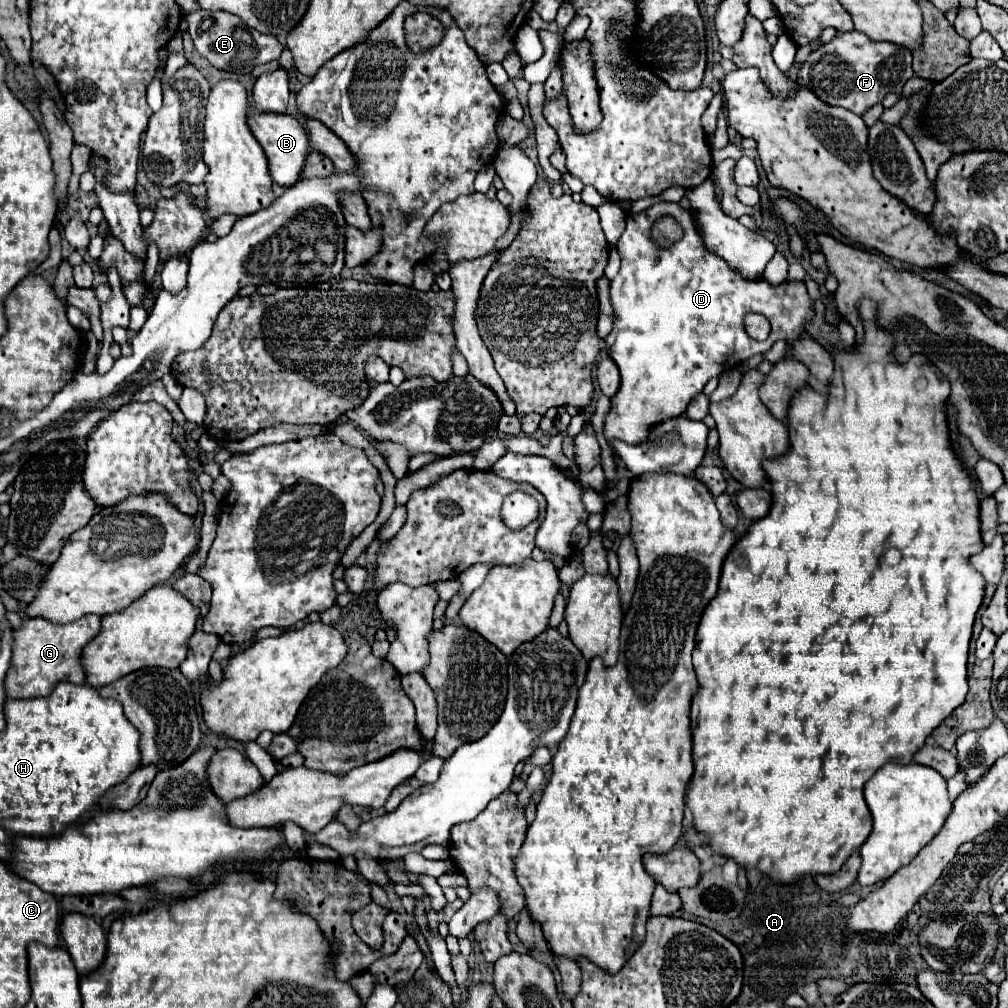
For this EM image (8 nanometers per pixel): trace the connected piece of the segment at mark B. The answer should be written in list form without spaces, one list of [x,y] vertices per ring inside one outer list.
[[[257,110],[249,112],[249,126],[253,136],[259,140],[259,144],[263,146],[267,160],[269,160],[269,174],[273,178],[273,182],[277,182],[283,188],[293,186],[295,182],[299,182],[301,172],[303,172],[303,164],[307,160],[309,154],[309,136],[303,130],[303,126],[299,124],[299,120],[291,114],[259,114]]]

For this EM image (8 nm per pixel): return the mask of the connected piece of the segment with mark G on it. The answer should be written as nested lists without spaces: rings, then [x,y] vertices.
[[[87,614],[69,624],[55,624],[41,616],[25,620],[19,630],[15,630],[13,644],[13,670],[7,672],[5,690],[9,698],[37,698],[53,692],[59,680],[85,684],[85,670],[81,664],[83,648],[93,640],[101,630],[101,616]]]

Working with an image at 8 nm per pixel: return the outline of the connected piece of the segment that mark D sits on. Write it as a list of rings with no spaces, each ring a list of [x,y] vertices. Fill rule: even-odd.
[[[659,202],[639,214],[629,214],[627,228],[617,244],[617,252],[621,256],[621,268],[615,280],[611,282],[611,304],[615,310],[615,324],[613,332],[607,336],[605,342],[609,356],[619,366],[621,388],[617,396],[611,398],[611,412],[605,418],[605,438],[619,438],[629,444],[639,444],[647,440],[647,432],[653,424],[673,416],[681,416],[687,404],[703,392],[705,384],[711,378],[721,376],[723,372],[735,368],[737,364],[749,360],[755,354],[765,354],[777,340],[793,342],[797,338],[803,338],[805,322],[815,316],[813,300],[809,298],[803,282],[783,282],[771,288],[763,278],[741,278],[727,266],[725,260],[705,248],[693,212],[685,210],[677,202]],[[663,214],[675,216],[675,220],[683,226],[685,236],[669,250],[663,250],[649,240],[649,230],[653,222]],[[749,312],[765,314],[765,318],[771,322],[771,334],[767,340],[757,342],[745,332],[743,320]]]

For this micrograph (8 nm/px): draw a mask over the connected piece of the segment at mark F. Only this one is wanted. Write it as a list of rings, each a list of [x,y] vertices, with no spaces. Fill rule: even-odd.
[[[837,32],[837,36],[811,52],[807,62],[801,64],[797,80],[819,100],[831,106],[841,106],[863,116],[873,104],[879,104],[889,92],[901,96],[905,82],[913,76],[911,70],[911,52],[903,46],[895,46],[891,42],[873,42],[865,34],[853,32]]]

